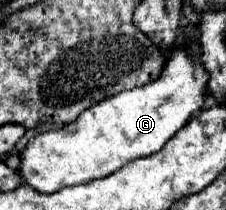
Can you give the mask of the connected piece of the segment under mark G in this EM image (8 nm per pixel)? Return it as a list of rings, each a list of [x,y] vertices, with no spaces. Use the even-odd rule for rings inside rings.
[[[198,28],[186,34],[184,46],[186,50],[176,48],[170,54],[158,80],[106,98],[84,110],[76,122],[32,138],[20,152],[18,174],[22,182],[40,194],[52,194],[66,186],[104,178],[134,158],[158,152],[202,108],[208,90],[208,72],[200,62]]]

